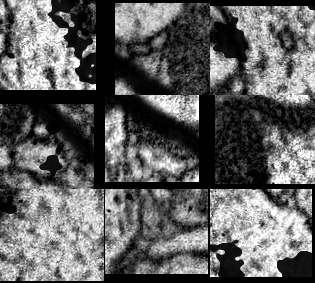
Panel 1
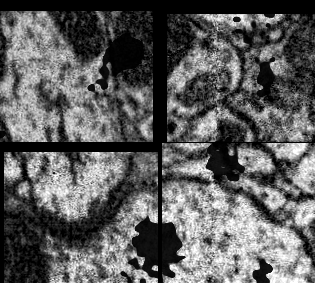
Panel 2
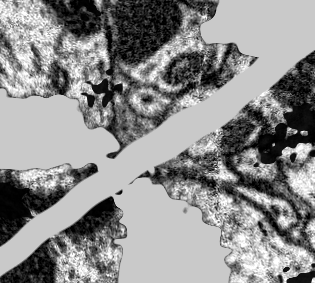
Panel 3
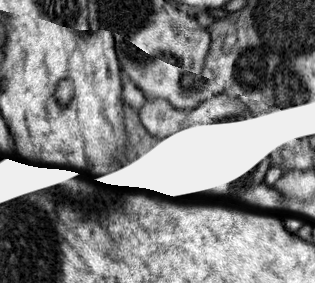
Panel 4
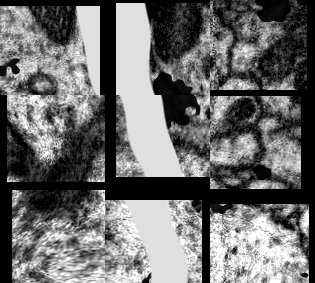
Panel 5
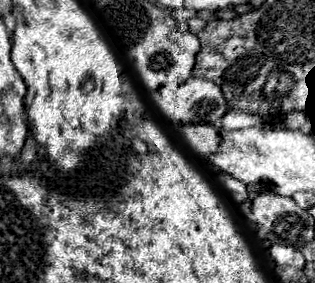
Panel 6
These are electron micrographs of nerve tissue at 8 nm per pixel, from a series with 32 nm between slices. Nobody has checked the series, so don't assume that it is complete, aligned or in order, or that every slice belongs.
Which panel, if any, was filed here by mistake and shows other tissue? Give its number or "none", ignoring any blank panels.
none

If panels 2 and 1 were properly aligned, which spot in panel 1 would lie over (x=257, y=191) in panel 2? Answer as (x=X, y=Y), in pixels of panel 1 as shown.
(x=39, y=188)

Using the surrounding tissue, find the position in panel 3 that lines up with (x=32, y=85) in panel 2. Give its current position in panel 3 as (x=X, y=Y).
(x=31, y=64)

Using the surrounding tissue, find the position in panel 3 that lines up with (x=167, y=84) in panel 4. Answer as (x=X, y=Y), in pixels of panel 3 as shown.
(x=157, y=71)

